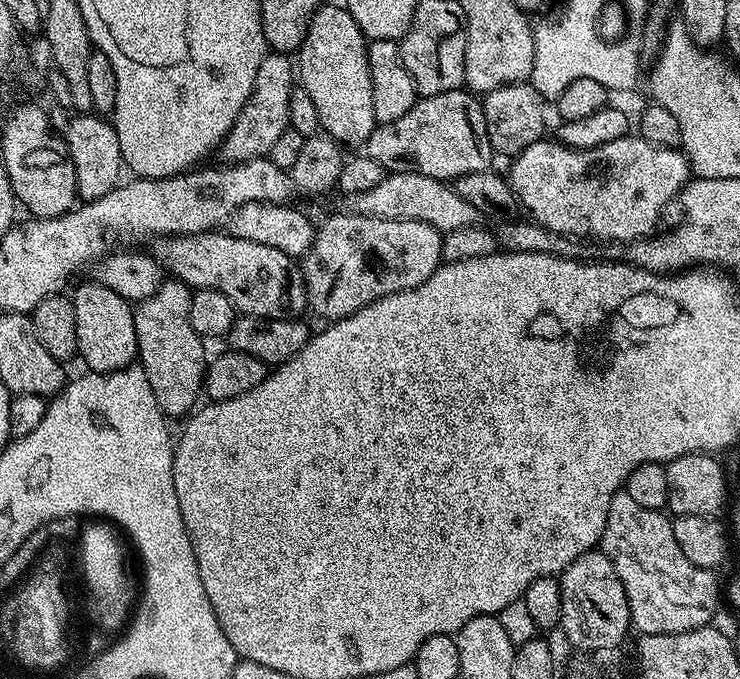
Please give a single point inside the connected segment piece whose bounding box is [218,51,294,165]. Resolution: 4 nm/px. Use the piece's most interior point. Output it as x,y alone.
267,112

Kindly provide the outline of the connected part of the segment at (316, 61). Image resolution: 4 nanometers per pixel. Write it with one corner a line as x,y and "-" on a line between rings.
321,3
319,10
312,16
310,26
306,30
306,38
298,49
298,84
310,94
314,107
318,110
320,127
328,135
333,136
342,146
348,144
367,145
372,131
376,129
374,118
374,90
370,82
370,66
368,65
368,40
362,34
358,22
348,12
347,7
336,4

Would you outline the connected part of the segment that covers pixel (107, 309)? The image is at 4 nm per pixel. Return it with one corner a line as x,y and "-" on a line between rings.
95,282
80,284
70,299
74,306
74,318
78,322
79,359
84,359
88,372
117,372
129,367
137,359
136,331
134,330
133,305
123,300
110,286

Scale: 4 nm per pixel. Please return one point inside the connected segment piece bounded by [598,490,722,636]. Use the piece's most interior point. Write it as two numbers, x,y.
666,593

